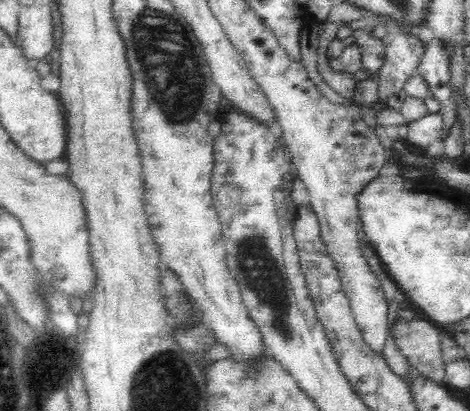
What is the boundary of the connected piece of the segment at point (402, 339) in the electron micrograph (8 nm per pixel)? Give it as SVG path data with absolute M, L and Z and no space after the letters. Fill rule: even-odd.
M396 315L389 319L389 338L393 345L408 359L417 374L428 383L442 384L445 375L445 364L440 356L440 341L437 337L439 330L440 328L430 320L413 319L409 315Z

